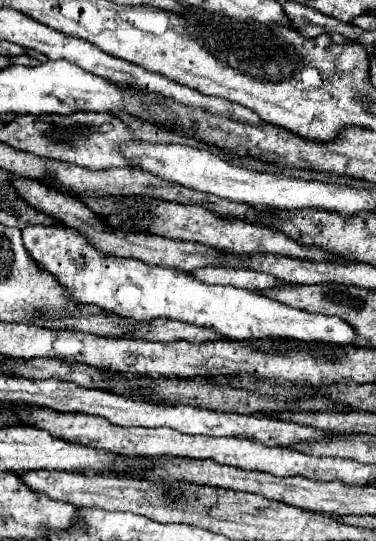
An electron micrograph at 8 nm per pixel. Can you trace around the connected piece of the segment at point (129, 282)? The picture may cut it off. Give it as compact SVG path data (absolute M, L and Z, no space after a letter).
M28 226L22 232L22 240L32 260L50 272L74 300L80 300L80 304L96 304L124 318L182 320L188 324L214 328L222 336L238 342L274 336L340 346L352 344L356 338L354 328L336 316L296 310L258 292L232 286L208 286L184 270L150 266L132 258L108 256L96 250L86 236L66 226Z

